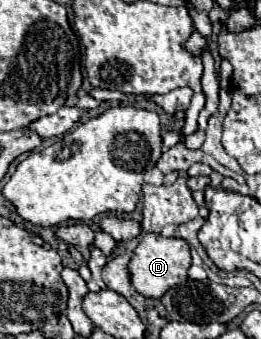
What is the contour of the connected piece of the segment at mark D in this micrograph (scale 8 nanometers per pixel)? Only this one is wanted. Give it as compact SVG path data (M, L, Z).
M146 234L140 244L136 246L130 262L128 262L128 274L132 286L144 296L144 298L162 298L172 286L178 286L182 280L186 280L190 268L190 246L182 238L164 238L160 234Z

